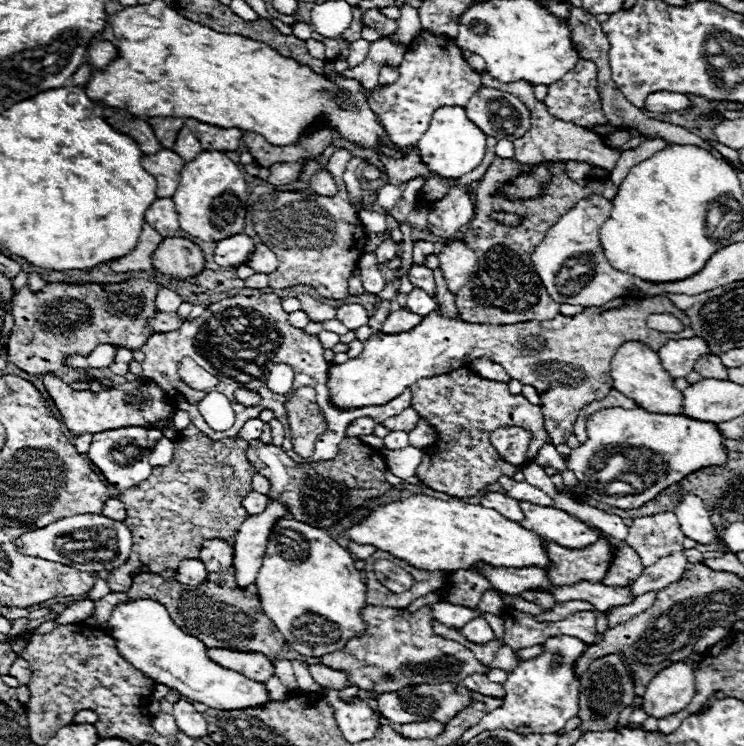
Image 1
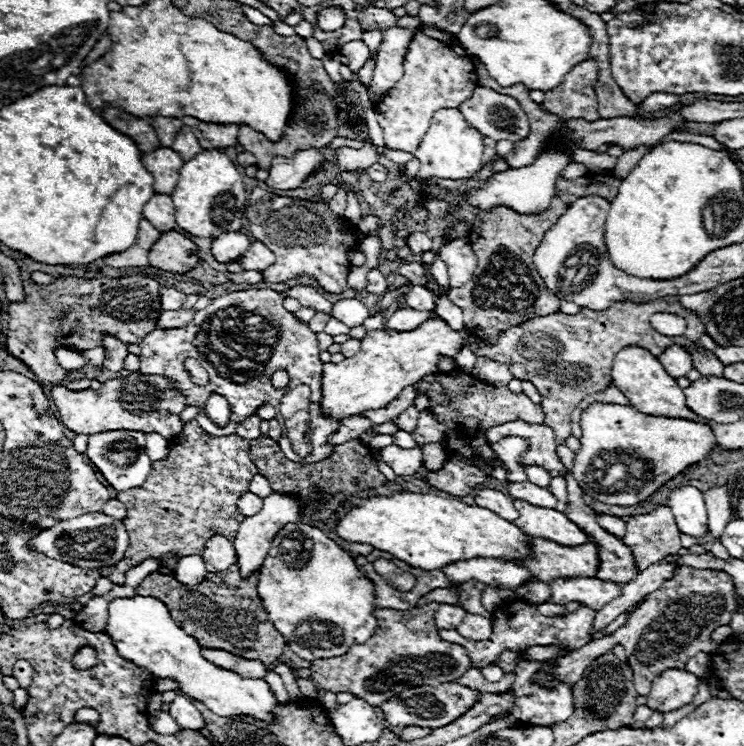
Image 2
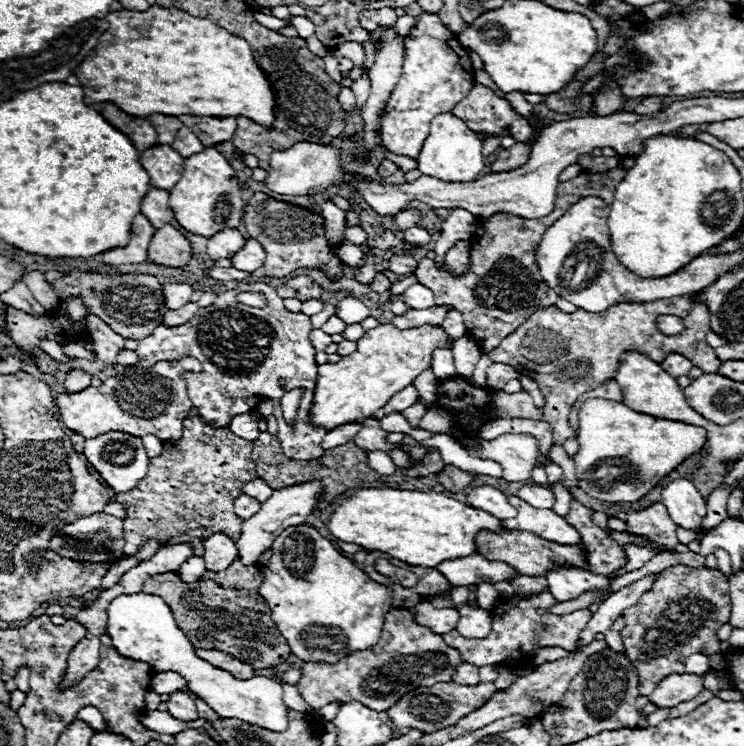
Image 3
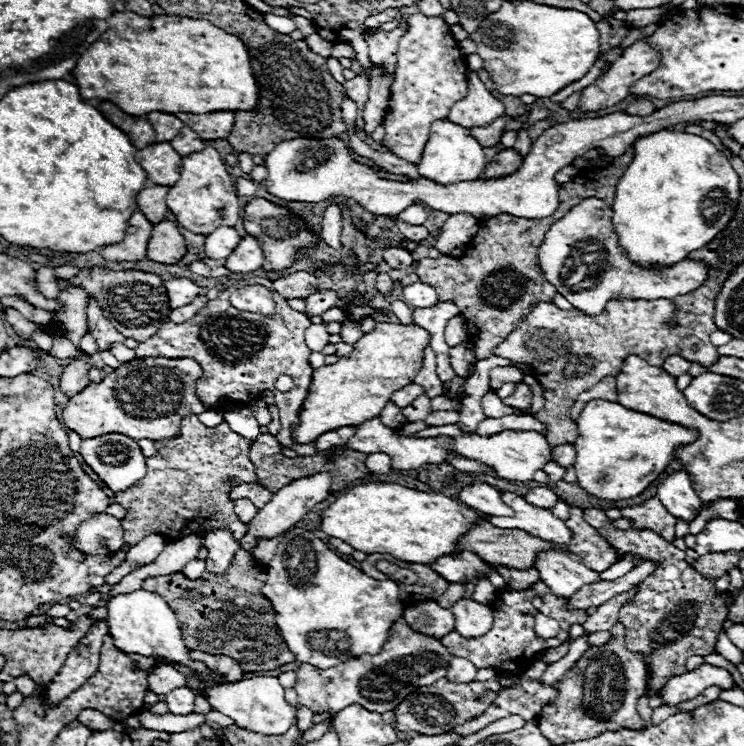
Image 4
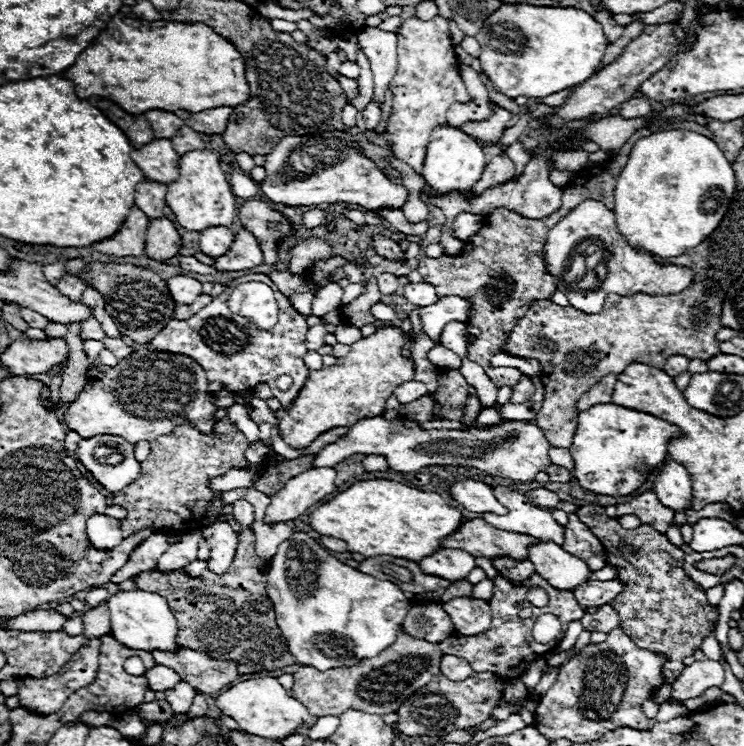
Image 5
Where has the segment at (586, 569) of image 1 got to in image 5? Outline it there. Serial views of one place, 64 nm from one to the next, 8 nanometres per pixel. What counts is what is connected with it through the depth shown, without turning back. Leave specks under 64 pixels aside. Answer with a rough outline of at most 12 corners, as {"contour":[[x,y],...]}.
{"contour":[[468,520],[444,546],[482,558],[528,560],[532,536]]}

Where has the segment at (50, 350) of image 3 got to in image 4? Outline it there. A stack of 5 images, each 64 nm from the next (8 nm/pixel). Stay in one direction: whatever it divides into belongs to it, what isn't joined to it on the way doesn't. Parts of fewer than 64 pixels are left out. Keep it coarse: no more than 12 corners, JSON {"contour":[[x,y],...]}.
{"contour":[[40,330],[32,341],[43,351],[53,346],[53,337]]}

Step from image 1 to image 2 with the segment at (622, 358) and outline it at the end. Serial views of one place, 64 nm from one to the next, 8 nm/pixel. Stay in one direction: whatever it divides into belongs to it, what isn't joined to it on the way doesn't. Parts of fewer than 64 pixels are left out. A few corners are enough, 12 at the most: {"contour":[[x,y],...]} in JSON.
{"contour":[[626,346],[612,384],[632,408],[704,422],[656,356]]}

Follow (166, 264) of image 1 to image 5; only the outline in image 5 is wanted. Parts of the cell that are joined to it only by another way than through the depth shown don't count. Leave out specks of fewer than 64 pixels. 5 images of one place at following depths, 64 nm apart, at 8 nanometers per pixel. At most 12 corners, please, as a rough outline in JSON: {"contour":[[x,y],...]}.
{"contour":[[168,218],[148,224],[146,256],[178,256],[182,238]]}

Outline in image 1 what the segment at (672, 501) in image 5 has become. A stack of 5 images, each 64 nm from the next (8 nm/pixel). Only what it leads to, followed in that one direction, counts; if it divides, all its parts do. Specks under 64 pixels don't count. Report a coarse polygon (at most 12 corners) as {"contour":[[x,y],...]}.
{"contour":[[698,496],[676,506],[686,538],[716,544],[718,532]]}

